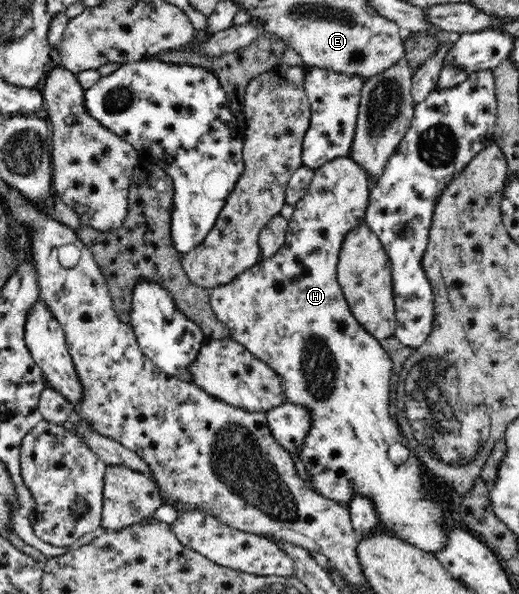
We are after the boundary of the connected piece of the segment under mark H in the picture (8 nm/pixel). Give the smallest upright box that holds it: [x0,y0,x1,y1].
[210,156,447,554]

